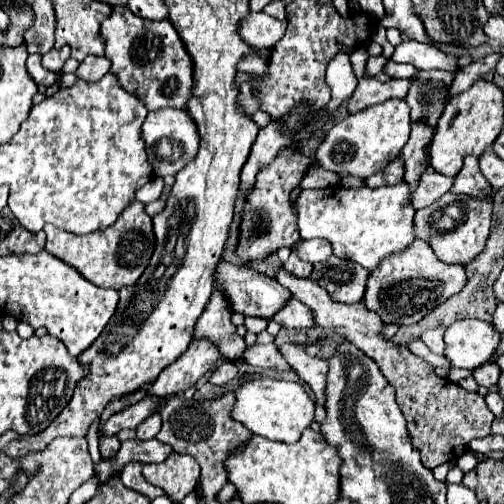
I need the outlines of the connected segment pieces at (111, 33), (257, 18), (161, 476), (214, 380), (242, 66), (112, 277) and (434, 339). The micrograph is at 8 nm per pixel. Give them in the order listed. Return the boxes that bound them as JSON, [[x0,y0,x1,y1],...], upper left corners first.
[[102,7,192,111],[238,11,286,51],[142,453,200,503],[208,361,238,385],[237,53,268,74],[44,201,154,289],[420,327,444,355]]

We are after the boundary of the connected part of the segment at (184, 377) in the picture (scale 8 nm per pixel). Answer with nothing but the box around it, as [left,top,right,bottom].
[148,339,220,399]

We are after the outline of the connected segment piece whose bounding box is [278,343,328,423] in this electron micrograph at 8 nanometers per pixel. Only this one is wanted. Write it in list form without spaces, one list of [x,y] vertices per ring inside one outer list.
[[[284,343],[278,347],[278,351],[282,353],[282,357],[290,363],[290,367],[298,373],[298,377],[310,385],[314,397],[316,397],[316,417],[314,421],[320,423],[324,417],[324,375],[328,373],[328,363],[324,359],[312,357],[304,351],[302,345],[296,343]]]

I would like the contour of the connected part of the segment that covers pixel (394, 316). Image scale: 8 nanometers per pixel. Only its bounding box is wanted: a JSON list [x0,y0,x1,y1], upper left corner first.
[364,239,466,325]

